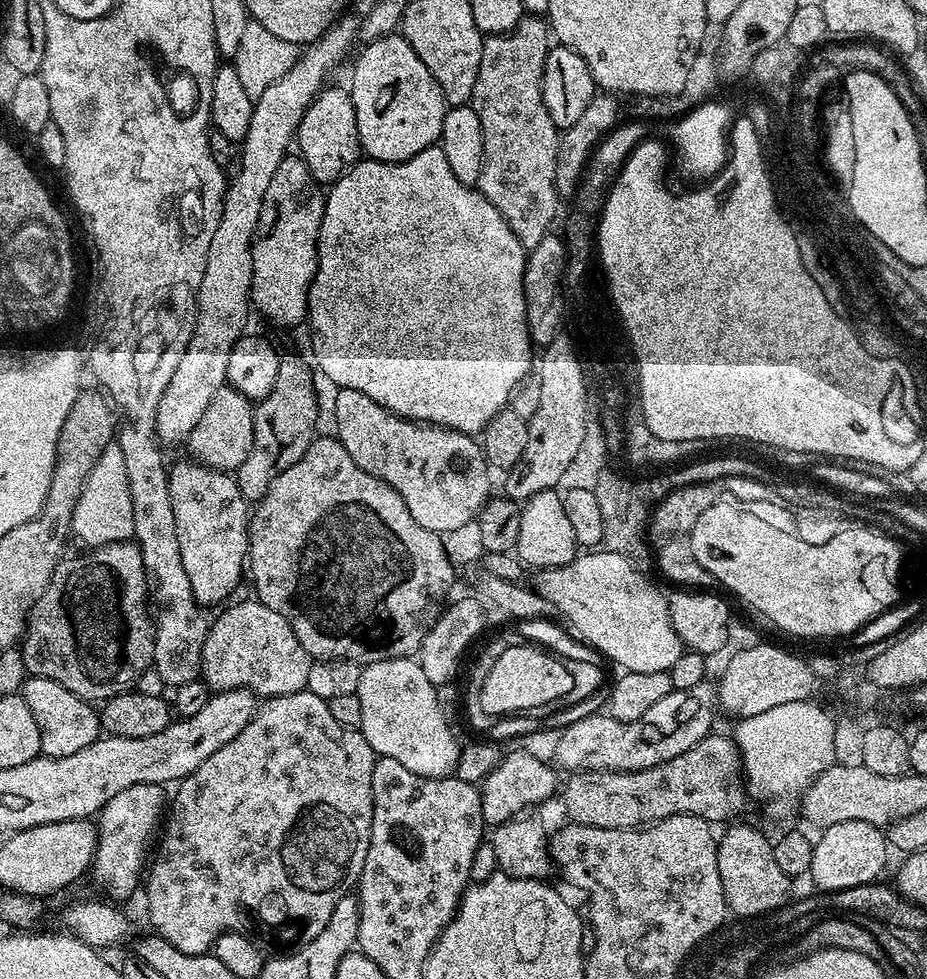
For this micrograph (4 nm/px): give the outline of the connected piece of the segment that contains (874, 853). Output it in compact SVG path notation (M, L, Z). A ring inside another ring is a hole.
M834 822L834 826L823 829L819 835L814 840L814 862L810 880L820 887L821 893L871 884L888 864L890 845L881 825L870 822Z

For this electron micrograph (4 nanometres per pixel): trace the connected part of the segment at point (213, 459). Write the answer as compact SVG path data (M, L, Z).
M231 386L220 388L214 393L210 406L202 413L198 426L186 441L192 447L191 459L207 468L217 468L219 472L235 473L246 462L254 446L254 404Z

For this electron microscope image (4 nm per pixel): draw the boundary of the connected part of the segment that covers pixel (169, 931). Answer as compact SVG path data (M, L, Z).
M307 690L286 694L285 696L267 697L257 707L256 713L250 718L250 722L246 722L246 730L242 730L242 734L238 734L238 738L234 738L234 742L226 742L226 746L222 746L222 750L214 750L214 754L210 754L210 758L206 758L206 762L202 762L202 766L198 766L198 770L194 770L190 775L185 776L179 781L176 797L171 797L170 811L166 816L166 823L162 828L162 835L159 837L160 849L155 849L154 859L151 861L150 867L146 872L146 884L148 880L148 916L152 919L151 931L157 936L166 938L166 942L170 942L170 946L174 946L182 952L190 956L205 955L215 945L216 939L224 932L237 932L243 936L250 936L257 942L265 942L272 948L280 948L276 950L295 950L306 946L310 942L314 942L314 938L318 938L318 934L322 934L326 922L330 922L330 914L334 914L334 906L338 906L338 902L349 895L357 887L360 875L362 874L362 866L366 862L366 850L370 846L370 830L372 829L372 815L374 814L374 798L372 797L372 779L374 778L374 766L378 757L376 751L370 746L370 742L366 742L366 738L360 732L359 728L347 728L342 726L342 722L334 719L334 714L330 714L330 706L328 700L323 700L317 694L312 694Z

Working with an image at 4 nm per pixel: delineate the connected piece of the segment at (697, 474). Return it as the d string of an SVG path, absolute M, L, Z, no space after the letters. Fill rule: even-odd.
M704 460L701 464L688 464L677 472L668 472L665 476L648 476L645 480L631 480L628 476L621 476L616 470L611 475L603 475L596 494L598 507L602 510L603 547L614 554L622 554L622 558L630 561L635 568L651 569L654 560L646 537L649 535L649 521L656 505L676 488L687 484L711 484L719 481L721 476L733 475L733 472L734 468L724 460Z

